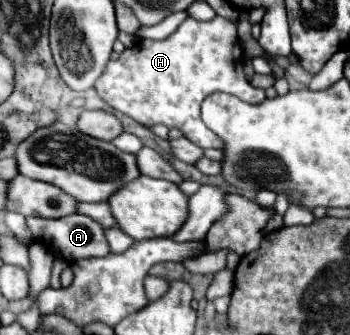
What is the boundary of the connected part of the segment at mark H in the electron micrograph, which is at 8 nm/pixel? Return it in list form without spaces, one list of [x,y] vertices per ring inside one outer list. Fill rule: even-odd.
[[[216,16],[208,22],[198,22],[194,18],[186,18],[176,32],[172,32],[164,40],[140,40],[130,50],[124,50],[118,60],[110,60],[106,66],[106,72],[96,80],[96,92],[98,96],[108,102],[112,108],[120,110],[122,114],[134,118],[136,122],[144,126],[164,124],[168,128],[178,128],[188,140],[198,144],[200,148],[218,148],[224,150],[224,140],[216,136],[200,116],[200,104],[206,96],[212,92],[228,92],[232,96],[238,96],[240,100],[248,104],[260,104],[266,100],[266,92],[262,88],[254,88],[242,70],[242,46],[238,42],[236,24]]]

